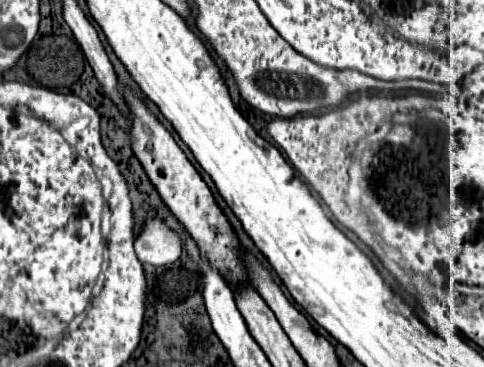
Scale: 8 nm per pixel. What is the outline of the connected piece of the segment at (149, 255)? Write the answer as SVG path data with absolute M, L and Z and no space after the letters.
M149 219L135 239L135 253L141 263L169 265L181 255L181 241L161 219Z

